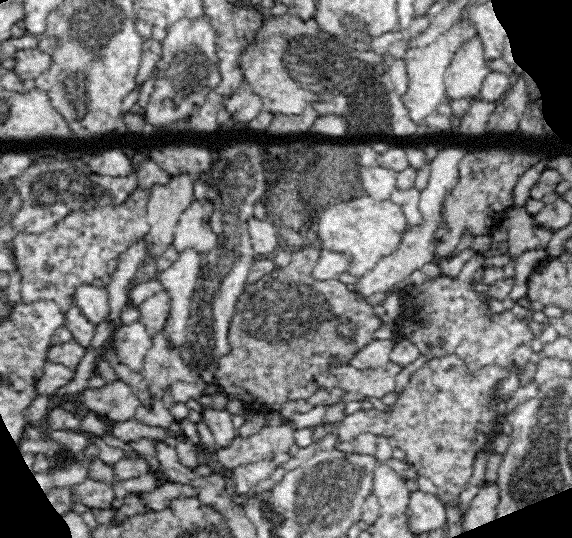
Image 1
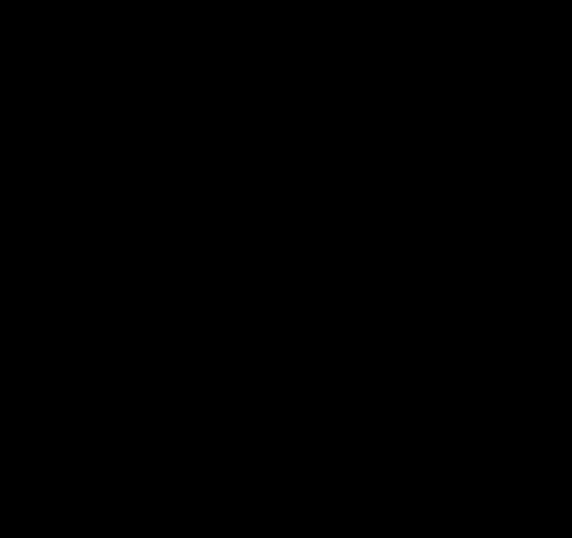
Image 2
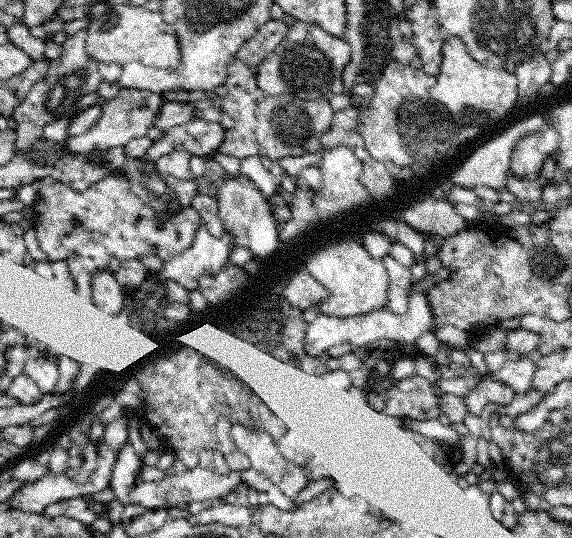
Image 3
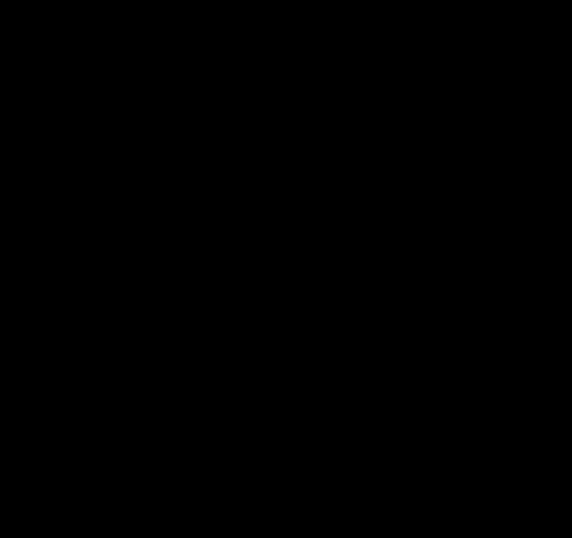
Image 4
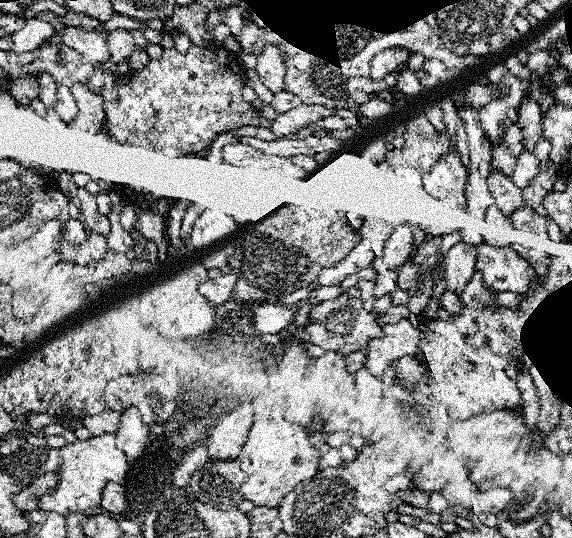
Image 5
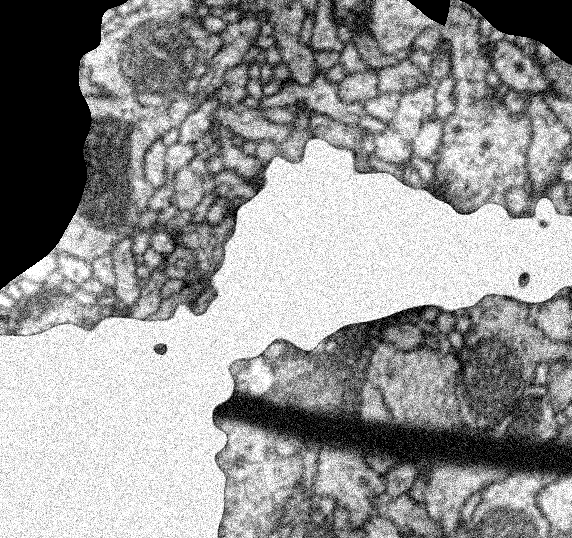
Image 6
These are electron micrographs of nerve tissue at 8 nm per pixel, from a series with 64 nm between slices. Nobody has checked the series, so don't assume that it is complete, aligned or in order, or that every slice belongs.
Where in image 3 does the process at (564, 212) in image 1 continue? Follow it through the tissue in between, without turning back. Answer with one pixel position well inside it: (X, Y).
(518, 375)

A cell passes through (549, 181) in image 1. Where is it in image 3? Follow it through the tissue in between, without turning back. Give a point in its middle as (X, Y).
(518, 341)

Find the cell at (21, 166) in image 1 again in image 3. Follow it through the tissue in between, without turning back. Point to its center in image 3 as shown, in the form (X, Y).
(86, 120)

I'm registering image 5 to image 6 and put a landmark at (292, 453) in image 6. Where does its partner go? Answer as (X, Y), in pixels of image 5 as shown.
(112, 400)

